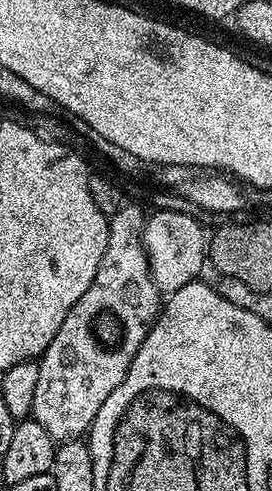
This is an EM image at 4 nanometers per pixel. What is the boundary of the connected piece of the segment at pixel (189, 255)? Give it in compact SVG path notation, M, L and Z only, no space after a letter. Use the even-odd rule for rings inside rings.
M152 210L143 225L143 247L151 266L151 276L161 293L170 293L196 282L208 262L208 232L198 223L194 214Z

